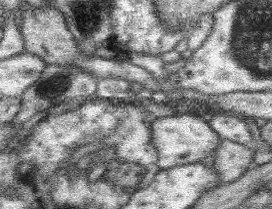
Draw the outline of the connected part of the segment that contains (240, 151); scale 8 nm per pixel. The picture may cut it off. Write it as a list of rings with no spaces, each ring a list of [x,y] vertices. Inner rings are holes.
[[[222,139],[214,152],[214,166],[221,180],[219,185],[237,180],[253,165],[254,153],[251,145],[242,145],[229,139]]]

